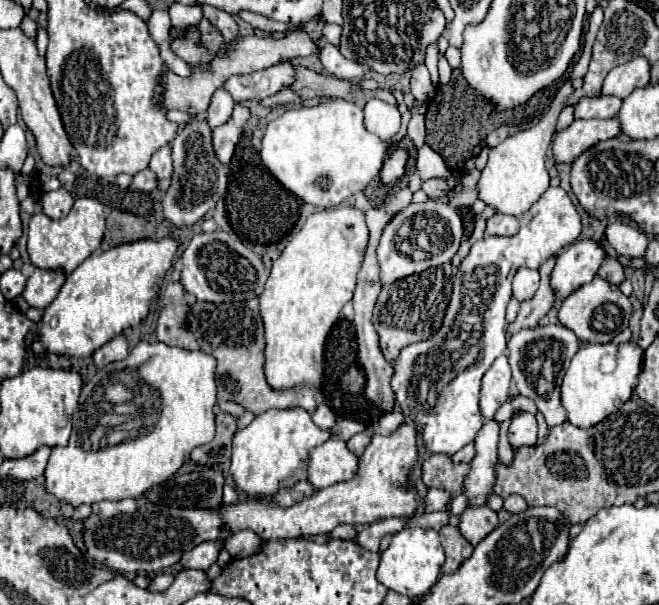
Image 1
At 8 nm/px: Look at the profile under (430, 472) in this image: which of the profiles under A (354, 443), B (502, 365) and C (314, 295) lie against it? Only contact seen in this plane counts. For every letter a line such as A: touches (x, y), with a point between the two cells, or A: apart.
A: apart
B: apart
C: apart

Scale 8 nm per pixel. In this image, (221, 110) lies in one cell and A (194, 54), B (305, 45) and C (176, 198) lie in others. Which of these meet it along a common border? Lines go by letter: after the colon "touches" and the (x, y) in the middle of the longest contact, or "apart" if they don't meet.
A: apart
B: touches (211, 97)
C: touches (207, 122)

